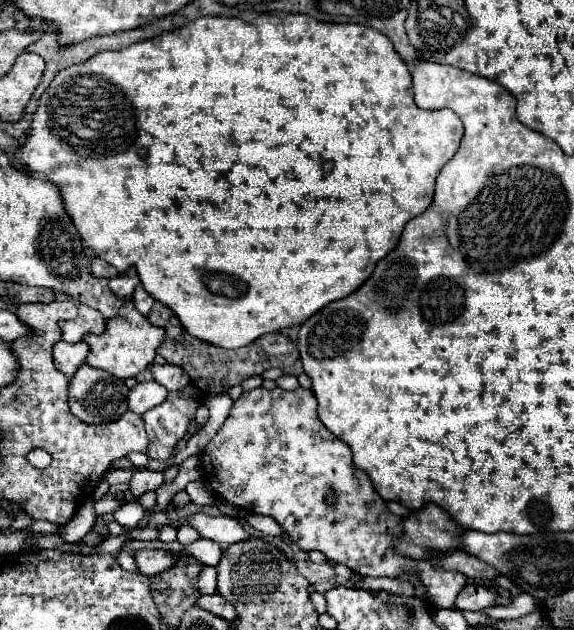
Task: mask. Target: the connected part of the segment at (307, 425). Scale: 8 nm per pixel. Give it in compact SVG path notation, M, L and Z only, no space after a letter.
M254 389L242 393L240 399L234 401L228 419L220 427L220 431L210 439L204 447L202 463L208 475L208 485L228 503L248 511L274 517L280 527L292 537L292 541L304 549L322 551L328 561L342 563L356 571L358 575L372 575L372 577L396 577L400 571L418 571L420 581L428 591L428 597L434 607L454 607L458 593L466 587L468 579L462 573L452 573L444 569L436 569L426 561L414 561L398 555L392 551L392 539L400 533L400 517L392 515L374 491L368 475L354 467L352 463L352 449L332 435L318 419L318 403L312 391L308 389Z

